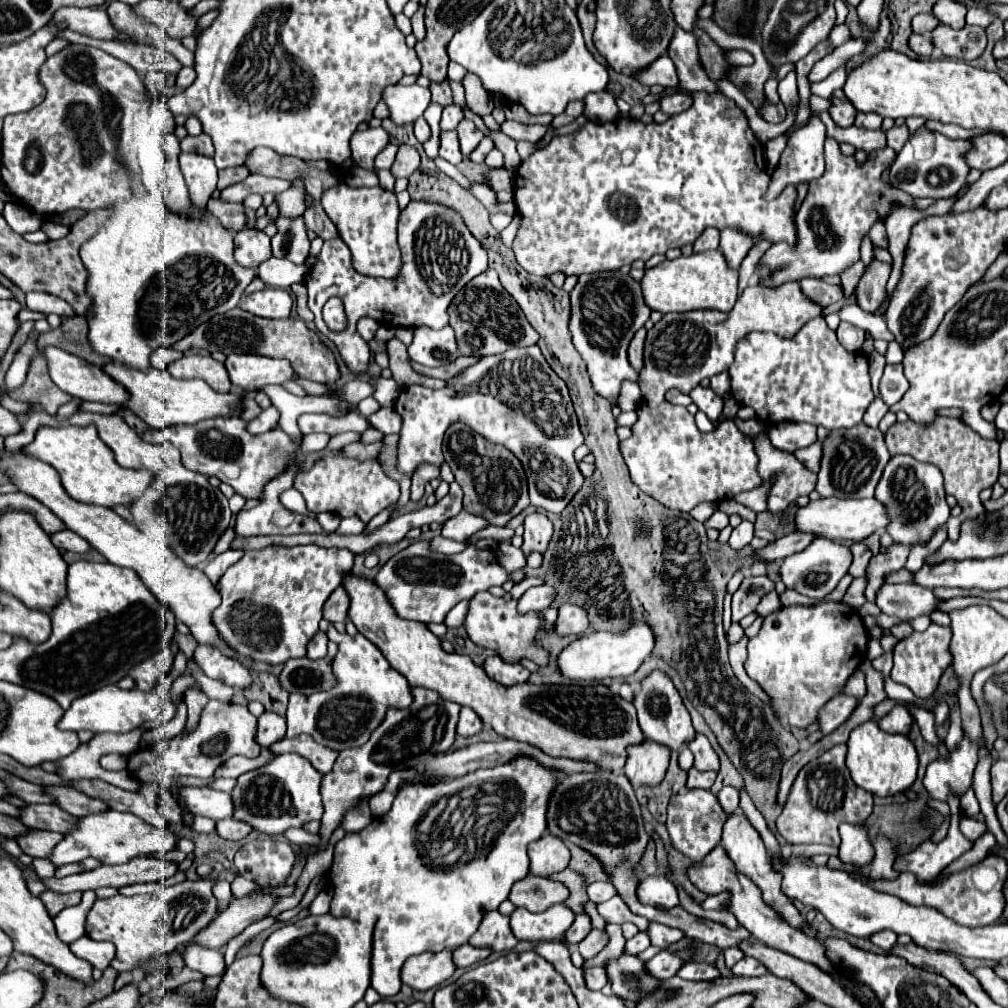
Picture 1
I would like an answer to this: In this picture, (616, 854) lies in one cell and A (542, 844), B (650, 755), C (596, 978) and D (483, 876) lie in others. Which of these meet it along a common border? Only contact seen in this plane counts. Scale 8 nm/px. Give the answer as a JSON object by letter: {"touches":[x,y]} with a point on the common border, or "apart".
{"A":{"touches":[555,836]},"B":{"touches":[629,780]},"C":"apart","D":{"touches":[547,801]}}

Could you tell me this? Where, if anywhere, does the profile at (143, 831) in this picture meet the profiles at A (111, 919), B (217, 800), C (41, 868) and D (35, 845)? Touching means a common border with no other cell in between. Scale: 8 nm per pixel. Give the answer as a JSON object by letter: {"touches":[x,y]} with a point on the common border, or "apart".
{"A":"apart","B":"apart","C":{"touches":[51,863]},"D":{"touches":[55,846]}}

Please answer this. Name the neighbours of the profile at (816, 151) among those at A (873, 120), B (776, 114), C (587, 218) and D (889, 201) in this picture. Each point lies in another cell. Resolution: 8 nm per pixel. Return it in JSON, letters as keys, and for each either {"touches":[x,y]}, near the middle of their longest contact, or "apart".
{"A":"apart","B":"apart","C":{"touches":[767,189]},"D":{"touches":[824,163]}}

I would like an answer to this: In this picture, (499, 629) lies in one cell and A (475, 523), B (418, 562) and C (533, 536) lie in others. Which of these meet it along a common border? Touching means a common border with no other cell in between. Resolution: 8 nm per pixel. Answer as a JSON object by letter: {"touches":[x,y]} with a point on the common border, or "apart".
{"A":"apart","B":{"touches":[478,592]},"C":"apart"}

